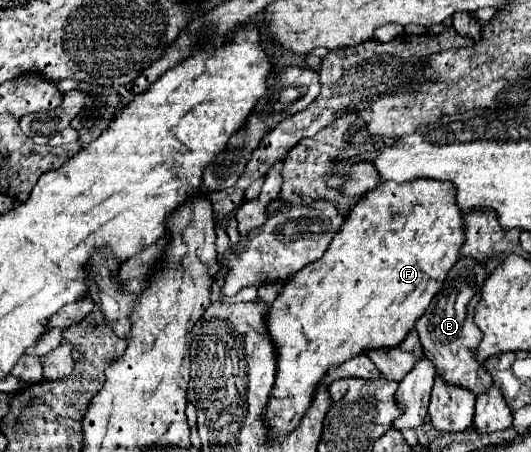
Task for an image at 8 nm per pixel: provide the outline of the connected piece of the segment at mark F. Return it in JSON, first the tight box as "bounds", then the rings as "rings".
{"bounds":[267,179,463,433],"rings":[[[415,179],[409,183],[393,183],[393,181],[383,181],[379,183],[379,187],[375,187],[373,191],[367,191],[357,205],[349,211],[349,215],[345,217],[337,237],[331,241],[331,245],[327,247],[325,255],[317,261],[313,261],[311,265],[305,265],[291,281],[287,281],[287,285],[283,287],[283,293],[273,301],[271,309],[269,309],[269,317],[267,317],[267,325],[269,325],[269,333],[277,345],[277,353],[279,353],[279,361],[277,361],[277,379],[275,379],[275,387],[269,395],[269,407],[267,407],[267,425],[279,433],[289,433],[293,431],[303,413],[307,413],[309,405],[311,405],[311,397],[315,393],[317,383],[323,379],[323,375],[327,373],[329,367],[341,365],[349,359],[353,359],[355,355],[359,355],[361,351],[373,349],[373,347],[395,347],[399,345],[407,333],[413,329],[415,321],[427,311],[427,305],[431,303],[431,299],[437,295],[437,291],[441,289],[447,273],[451,271],[451,267],[455,265],[455,261],[459,259],[459,249],[463,245],[463,211],[459,209],[459,205],[455,205],[455,187],[449,185],[449,181],[431,181],[431,179]]]}

